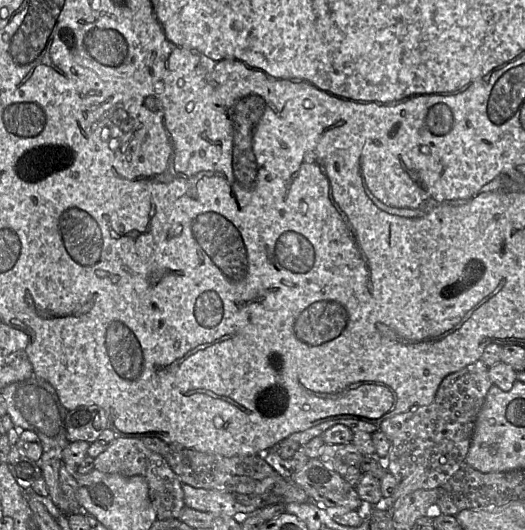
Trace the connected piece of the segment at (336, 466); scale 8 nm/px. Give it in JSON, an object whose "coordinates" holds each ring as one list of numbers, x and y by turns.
{"coordinates":[[324,444,319,460,323,465,344,477,349,467,358,467,364,455,352,444]]}

